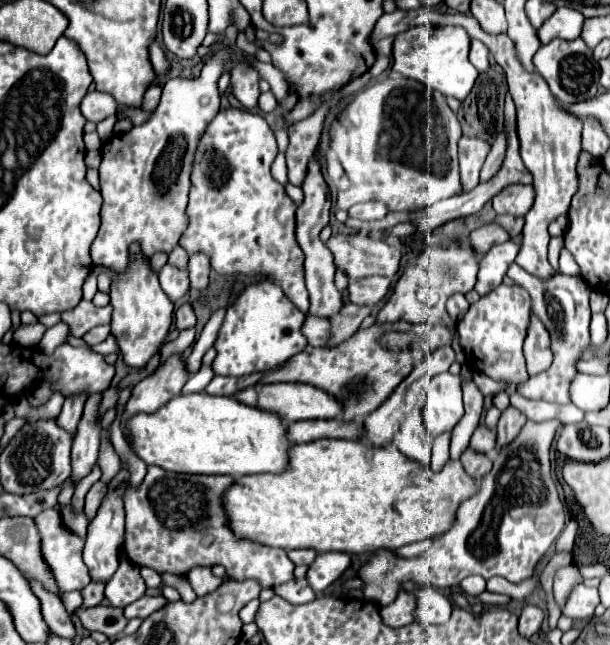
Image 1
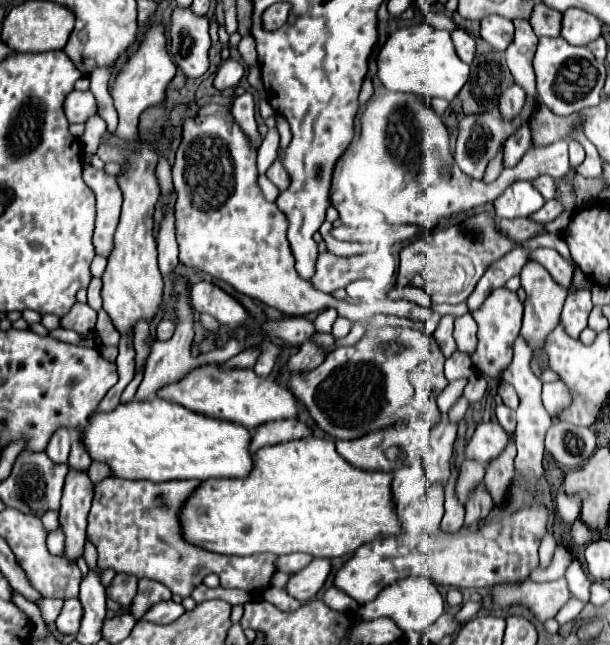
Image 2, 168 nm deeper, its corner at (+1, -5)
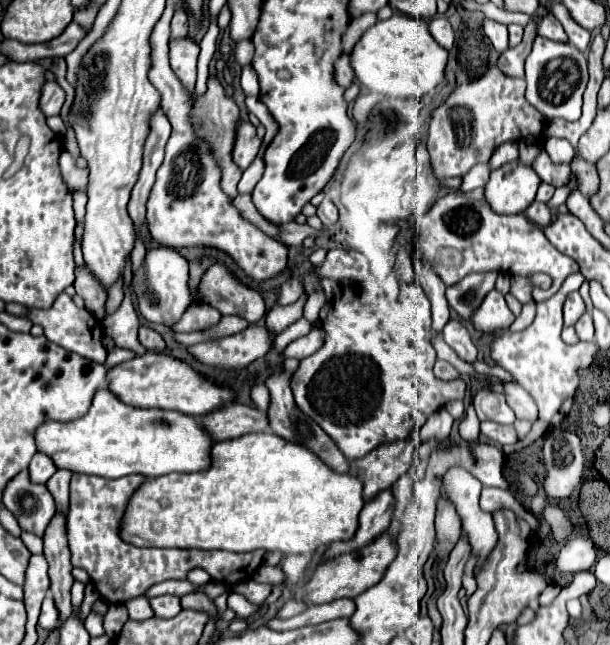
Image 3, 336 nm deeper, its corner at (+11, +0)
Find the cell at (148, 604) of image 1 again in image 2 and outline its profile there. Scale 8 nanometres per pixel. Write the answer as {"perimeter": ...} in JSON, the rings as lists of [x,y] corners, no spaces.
{"perimeter":[[[161,601],[157,605],[153,605],[147,613],[145,613],[145,621],[151,621],[151,623],[171,623],[175,619],[179,619],[181,615],[185,613],[183,605],[181,603],[175,603],[175,601]]]}

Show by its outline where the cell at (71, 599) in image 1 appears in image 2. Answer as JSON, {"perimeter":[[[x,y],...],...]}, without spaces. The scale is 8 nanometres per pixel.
{"perimeter":[[[39,599],[39,603],[35,603],[35,605],[41,611],[41,617],[47,623],[47,627],[53,629],[55,627],[55,617],[59,615],[59,611],[63,607],[63,601],[61,599]]]}

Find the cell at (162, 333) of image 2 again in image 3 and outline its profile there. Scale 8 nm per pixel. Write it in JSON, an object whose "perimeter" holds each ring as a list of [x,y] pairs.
{"perimeter":[[[141,326],[139,328],[139,342],[147,348],[147,350],[163,350],[165,348],[165,340],[161,338],[161,334],[149,326]]]}

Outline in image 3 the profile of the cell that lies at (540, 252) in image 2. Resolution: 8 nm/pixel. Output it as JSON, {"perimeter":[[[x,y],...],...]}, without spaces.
{"perimeter":[[[483,188],[475,192],[451,192],[443,196],[429,214],[417,220],[413,228],[411,244],[421,252],[423,262],[435,270],[435,274],[445,282],[445,286],[455,286],[471,272],[499,270],[507,274],[529,276],[535,272],[545,272],[551,276],[553,284],[549,290],[533,290],[535,302],[543,302],[553,296],[563,280],[577,272],[577,262],[559,252],[533,222],[523,216],[501,216],[489,208],[483,198]]]}

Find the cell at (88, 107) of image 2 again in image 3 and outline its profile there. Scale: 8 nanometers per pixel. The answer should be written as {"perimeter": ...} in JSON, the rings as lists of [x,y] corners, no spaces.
{"perimeter":[[[45,82],[43,86],[43,96],[39,100],[39,106],[45,116],[55,116],[59,114],[61,106],[65,102],[65,90],[57,82]]]}

